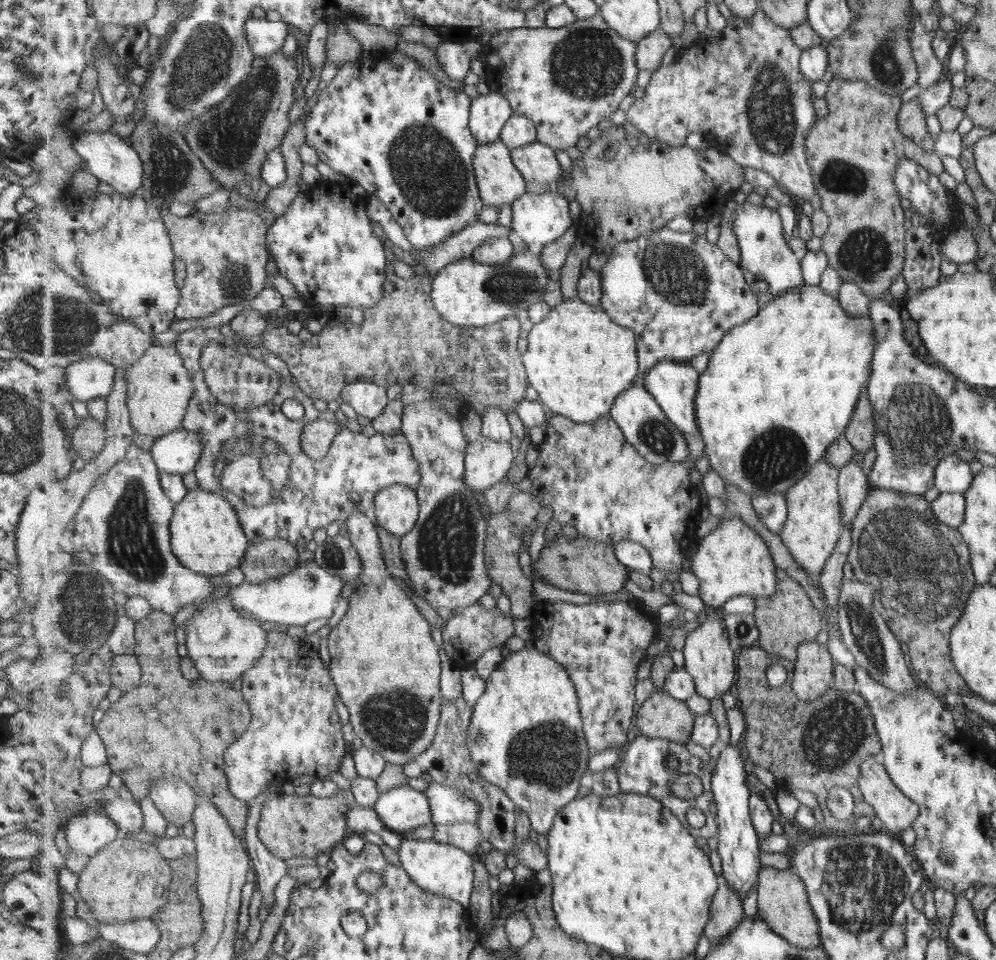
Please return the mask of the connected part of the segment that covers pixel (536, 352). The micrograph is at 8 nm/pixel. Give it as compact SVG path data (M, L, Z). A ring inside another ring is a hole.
M578 296L572 298L565 298L563 302L550 308L549 312L543 318L541 322L535 324L527 337L527 348L524 354L524 366L526 367L526 373L528 374L528 380L530 386L536 390L539 402L546 405L554 415L563 415L578 422L579 424L595 421L607 414L610 414L615 400L622 394L626 393L636 384L636 380L639 376L639 358L638 358L638 341L635 337L634 331L629 328L620 326L611 320L611 316L607 314L602 308L602 305L591 306L587 302L583 302Z

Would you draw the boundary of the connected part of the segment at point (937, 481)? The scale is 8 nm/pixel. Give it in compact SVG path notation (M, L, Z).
M955 454L941 458L932 473L933 486L940 493L949 492L949 494L963 494L969 488L974 476L969 464L957 458Z

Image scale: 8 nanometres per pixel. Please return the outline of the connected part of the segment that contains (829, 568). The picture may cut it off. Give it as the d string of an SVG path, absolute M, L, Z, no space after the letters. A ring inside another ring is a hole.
M853 524L845 526L842 530L841 539L838 542L837 548L835 548L834 554L830 560L827 561L819 582L823 586L823 594L828 599L828 604L839 611L841 598L843 595L843 568L847 566L847 556L849 556L849 550L851 550L851 544L853 544Z

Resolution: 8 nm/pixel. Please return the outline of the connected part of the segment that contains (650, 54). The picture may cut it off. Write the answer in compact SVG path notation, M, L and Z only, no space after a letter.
M660 29L639 41L637 49L637 66L639 70L651 73L661 67L667 51L673 46L672 38Z

